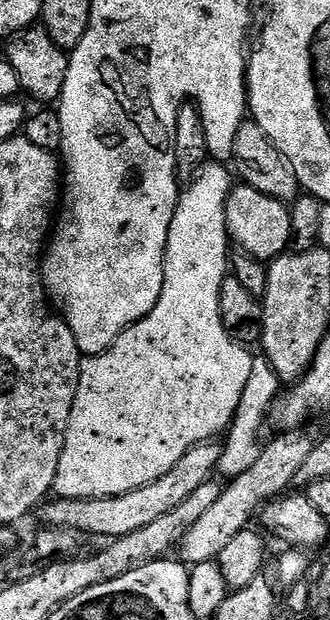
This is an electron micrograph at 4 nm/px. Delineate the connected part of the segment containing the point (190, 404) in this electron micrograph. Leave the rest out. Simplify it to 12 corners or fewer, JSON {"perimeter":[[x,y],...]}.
{"perimeter":[[234,174],[179,195],[158,304],[80,363],[52,485],[113,498],[222,442],[282,383],[222,324]]}

